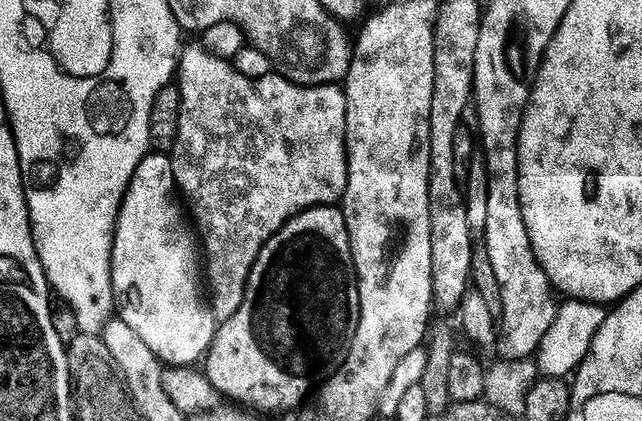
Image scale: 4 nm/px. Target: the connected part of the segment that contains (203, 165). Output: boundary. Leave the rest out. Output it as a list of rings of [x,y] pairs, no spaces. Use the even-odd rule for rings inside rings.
[[[216,55],[213,60],[204,60],[204,56],[196,56],[188,68],[178,68],[178,95],[180,98],[180,109],[178,119],[178,132],[176,134],[176,149],[170,152],[174,178],[179,195],[190,213],[191,223],[198,233],[199,243],[202,245],[202,264],[206,269],[206,284],[212,287],[212,300],[210,296],[210,308],[214,311],[217,321],[223,322],[242,306],[244,292],[248,289],[248,275],[252,273],[252,267],[260,252],[266,246],[266,242],[283,230],[285,224],[293,216],[304,212],[307,208],[322,208],[332,206],[343,197],[344,187],[348,184],[348,161],[346,159],[346,137],[344,127],[346,126],[346,114],[348,113],[348,100],[344,97],[344,88],[335,84],[307,88],[301,84],[290,82],[285,76],[271,74],[264,76],[261,80],[252,81],[251,75],[238,72],[231,63],[223,64],[223,59]]]

